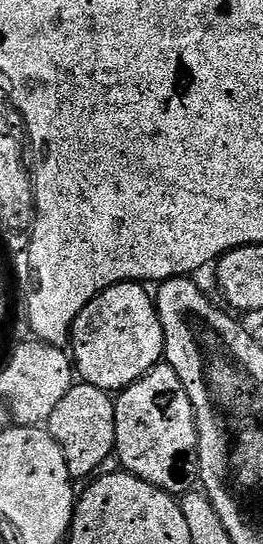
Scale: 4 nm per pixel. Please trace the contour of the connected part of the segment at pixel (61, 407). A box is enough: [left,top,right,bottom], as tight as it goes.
[45,384,116,479]

